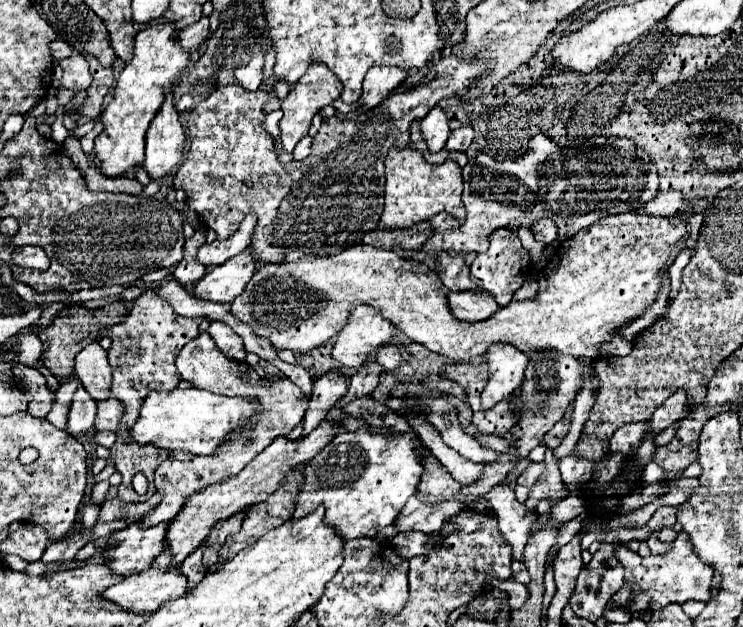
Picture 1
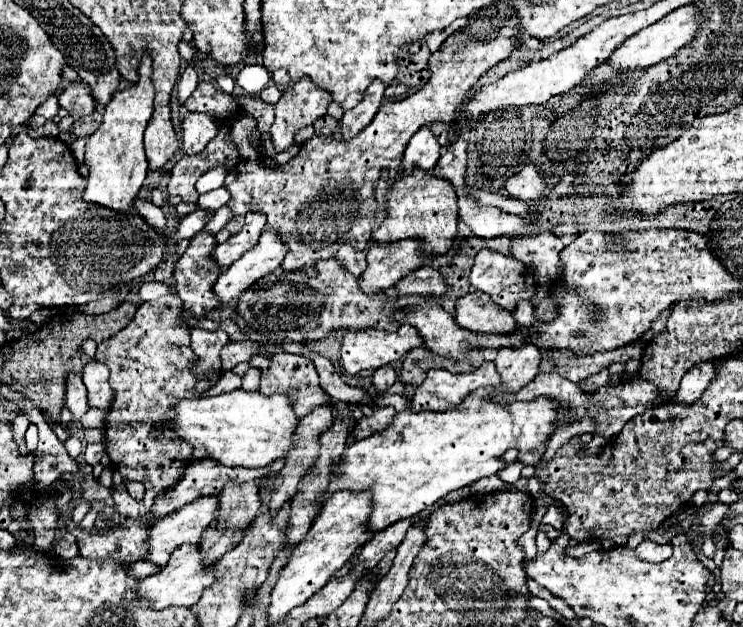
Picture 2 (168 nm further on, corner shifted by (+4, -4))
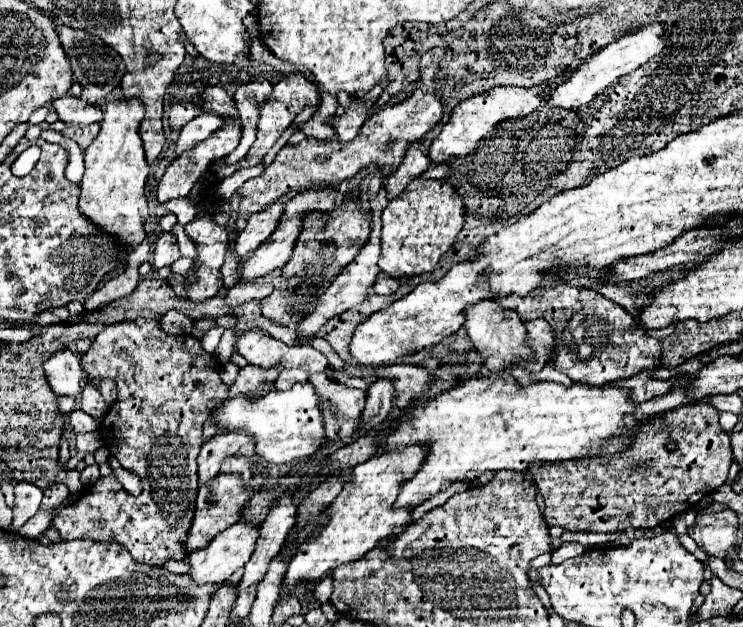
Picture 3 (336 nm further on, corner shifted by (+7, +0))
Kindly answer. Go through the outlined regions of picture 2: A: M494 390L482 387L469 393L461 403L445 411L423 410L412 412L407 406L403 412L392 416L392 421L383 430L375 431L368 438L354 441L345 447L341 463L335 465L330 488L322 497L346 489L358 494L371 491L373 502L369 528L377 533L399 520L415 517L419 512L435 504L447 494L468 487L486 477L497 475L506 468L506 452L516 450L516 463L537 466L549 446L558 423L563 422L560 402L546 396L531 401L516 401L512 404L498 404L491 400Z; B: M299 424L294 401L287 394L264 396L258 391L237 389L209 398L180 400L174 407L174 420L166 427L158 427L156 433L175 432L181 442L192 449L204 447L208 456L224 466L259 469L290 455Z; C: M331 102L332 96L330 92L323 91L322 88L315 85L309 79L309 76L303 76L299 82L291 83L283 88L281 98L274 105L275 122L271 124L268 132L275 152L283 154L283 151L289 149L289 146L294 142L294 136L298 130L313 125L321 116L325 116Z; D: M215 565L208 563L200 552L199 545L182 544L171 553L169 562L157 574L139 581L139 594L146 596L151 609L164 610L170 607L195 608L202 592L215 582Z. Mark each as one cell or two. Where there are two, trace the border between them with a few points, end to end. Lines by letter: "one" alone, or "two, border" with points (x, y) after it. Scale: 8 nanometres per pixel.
A: one
B: one
C: one
D: one

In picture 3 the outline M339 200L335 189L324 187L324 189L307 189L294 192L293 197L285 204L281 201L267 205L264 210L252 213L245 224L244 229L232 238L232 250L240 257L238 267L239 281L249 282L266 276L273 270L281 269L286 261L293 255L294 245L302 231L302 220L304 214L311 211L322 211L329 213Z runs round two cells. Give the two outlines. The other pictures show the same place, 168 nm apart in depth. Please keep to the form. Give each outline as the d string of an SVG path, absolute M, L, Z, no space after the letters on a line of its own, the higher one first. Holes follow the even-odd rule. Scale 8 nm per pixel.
M324 187L324 189L307 189L294 192L293 197L287 200L284 205L284 212L280 221L276 226L275 232L268 237L264 243L260 244L259 248L256 248L252 252L249 258L241 261L240 267L238 267L238 279L239 281L249 282L250 280L256 280L266 276L273 270L281 269L285 266L286 261L293 255L294 245L299 236L299 232L302 231L302 220L304 214L311 211L322 211L323 213L329 213L335 207L335 203L339 200L338 193L335 189Z
M277 201L249 216L244 229L237 233L237 237L232 238L232 250L240 257L240 261L249 258L275 232L283 212L283 202Z

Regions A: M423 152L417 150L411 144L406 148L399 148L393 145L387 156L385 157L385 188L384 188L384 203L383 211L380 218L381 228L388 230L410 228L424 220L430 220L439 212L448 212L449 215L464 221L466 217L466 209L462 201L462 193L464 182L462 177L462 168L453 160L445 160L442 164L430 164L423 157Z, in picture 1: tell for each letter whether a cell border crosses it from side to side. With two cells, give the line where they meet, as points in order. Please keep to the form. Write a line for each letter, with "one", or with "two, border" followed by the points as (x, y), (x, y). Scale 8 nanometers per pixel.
A: one

